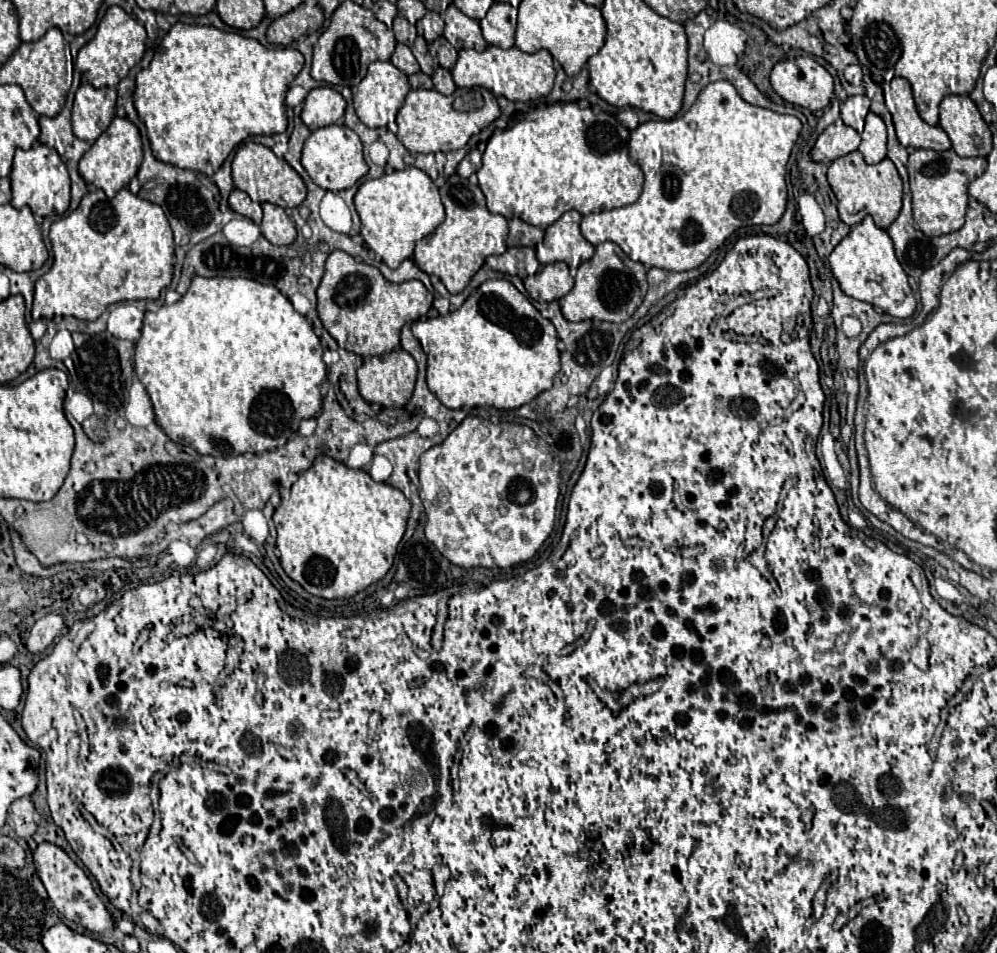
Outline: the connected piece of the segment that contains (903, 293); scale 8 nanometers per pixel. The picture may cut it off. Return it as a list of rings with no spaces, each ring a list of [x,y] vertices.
[[[866,217],[860,225],[852,227],[852,231],[830,253],[828,261],[834,277],[840,283],[840,289],[848,297],[880,307],[884,313],[898,319],[906,319],[914,313],[916,301],[912,297],[908,277],[894,255],[892,239],[884,229],[878,229],[870,217]]]

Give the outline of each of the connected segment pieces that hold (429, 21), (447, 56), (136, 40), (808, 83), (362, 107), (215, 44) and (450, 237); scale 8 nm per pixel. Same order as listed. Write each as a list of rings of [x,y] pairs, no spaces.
[[[428,11],[418,23],[416,23],[416,29],[418,29],[418,35],[422,35],[428,43],[438,39],[442,33],[444,33],[444,21],[438,13],[434,11]]]
[[[440,37],[438,39],[438,63],[444,67],[444,69],[452,69],[454,63],[456,63],[456,49],[444,39]]]
[[[114,5],[106,11],[92,41],[88,41],[78,51],[76,67],[82,73],[82,77],[88,79],[88,83],[92,87],[96,87],[96,89],[116,87],[128,75],[128,71],[136,63],[140,63],[140,59],[144,55],[144,47],[146,47],[146,29],[136,19],[132,19],[122,7]]]
[[[810,57],[778,61],[772,69],[770,83],[784,101],[810,111],[826,107],[834,93],[832,75]]]
[[[376,61],[370,63],[366,77],[360,81],[356,93],[354,93],[354,109],[358,119],[366,125],[366,127],[386,127],[394,134],[397,133],[396,113],[404,103],[406,93],[410,91],[410,83],[408,77],[396,69],[390,61]]]
[[[176,23],[162,39],[148,69],[136,75],[134,107],[146,125],[152,153],[158,161],[212,175],[232,149],[248,135],[276,135],[286,131],[284,97],[292,79],[302,71],[304,57],[296,49],[266,49],[256,39],[216,27]]]
[[[456,173],[446,179],[444,187],[440,187],[440,197],[446,207],[446,219],[432,235],[416,243],[414,263],[428,275],[436,275],[450,293],[458,293],[484,265],[486,257],[502,255],[506,251],[508,221],[502,215],[490,213],[480,187]]]

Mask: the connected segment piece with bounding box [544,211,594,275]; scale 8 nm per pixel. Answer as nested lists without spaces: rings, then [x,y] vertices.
[[[568,211],[544,235],[544,245],[552,251],[552,261],[564,261],[572,275],[594,255],[594,247],[580,233],[580,219],[582,215],[578,211]]]

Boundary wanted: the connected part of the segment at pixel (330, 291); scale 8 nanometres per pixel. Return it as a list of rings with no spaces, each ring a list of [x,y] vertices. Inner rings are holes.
[[[332,251],[328,255],[324,277],[316,289],[316,297],[318,297],[316,311],[318,311],[318,317],[320,317],[322,325],[326,327],[326,331],[336,339],[336,343],[342,349],[356,353],[364,359],[394,351],[400,343],[402,325],[408,321],[420,319],[432,307],[432,293],[422,285],[422,281],[404,281],[400,285],[390,283],[382,277],[382,273],[374,265],[366,265],[344,251]]]

